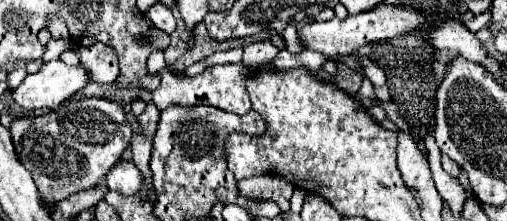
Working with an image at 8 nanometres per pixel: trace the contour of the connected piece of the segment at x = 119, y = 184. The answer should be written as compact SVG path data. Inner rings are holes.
M119 160L105 176L107 180L107 188L109 190L117 190L125 196L137 194L137 190L143 184L143 172L135 166L133 160Z

